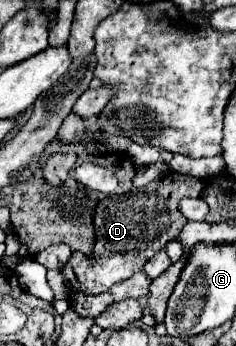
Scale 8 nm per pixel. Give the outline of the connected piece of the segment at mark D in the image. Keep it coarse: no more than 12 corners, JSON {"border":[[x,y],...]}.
{"border":[[169,173],[95,209],[93,265],[63,273],[97,295],[177,237],[201,181]]}

